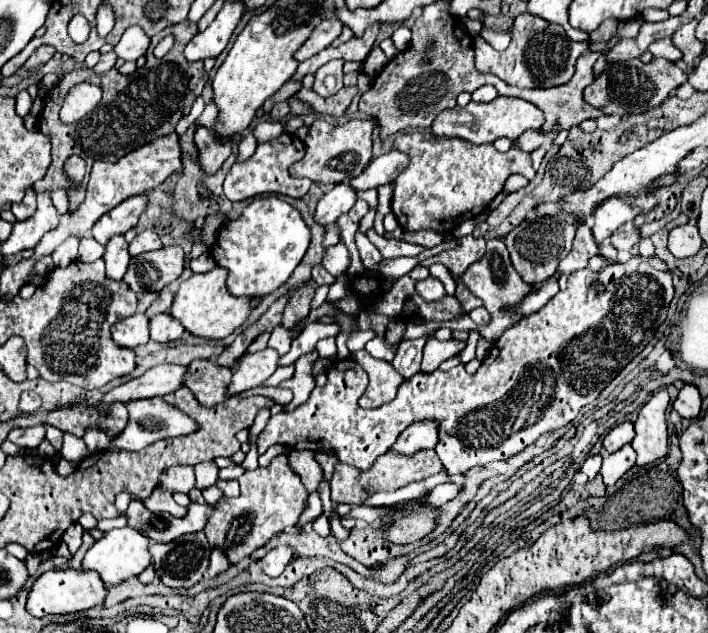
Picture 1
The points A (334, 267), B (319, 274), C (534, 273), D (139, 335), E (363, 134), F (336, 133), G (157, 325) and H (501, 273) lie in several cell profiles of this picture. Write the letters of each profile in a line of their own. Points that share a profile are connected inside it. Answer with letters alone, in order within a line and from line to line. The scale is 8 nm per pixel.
A
B
C
D
E F
G
H

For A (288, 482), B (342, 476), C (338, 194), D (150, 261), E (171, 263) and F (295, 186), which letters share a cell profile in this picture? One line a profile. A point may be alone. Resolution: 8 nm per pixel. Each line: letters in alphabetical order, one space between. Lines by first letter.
A
B
C
D E
F

